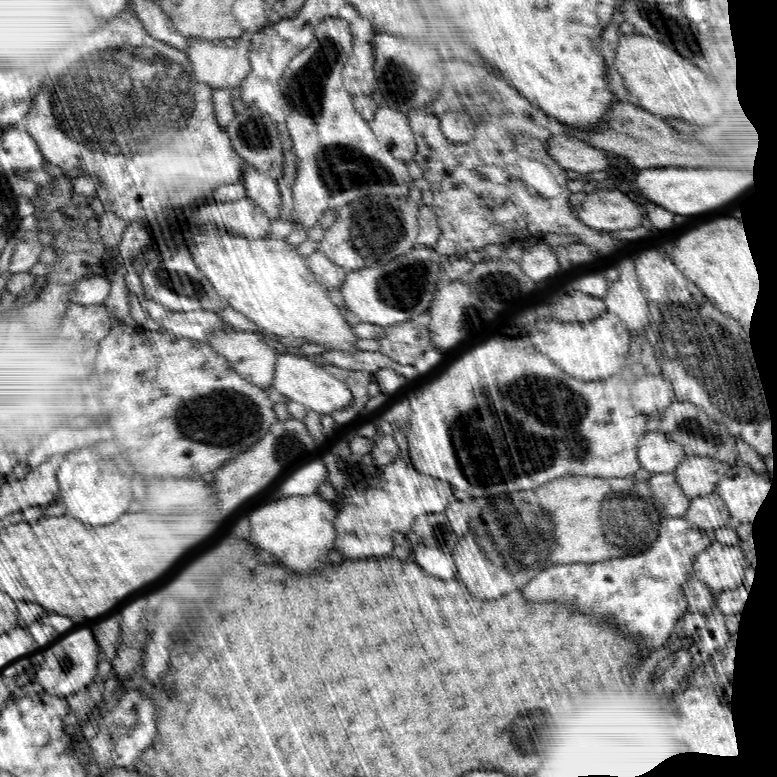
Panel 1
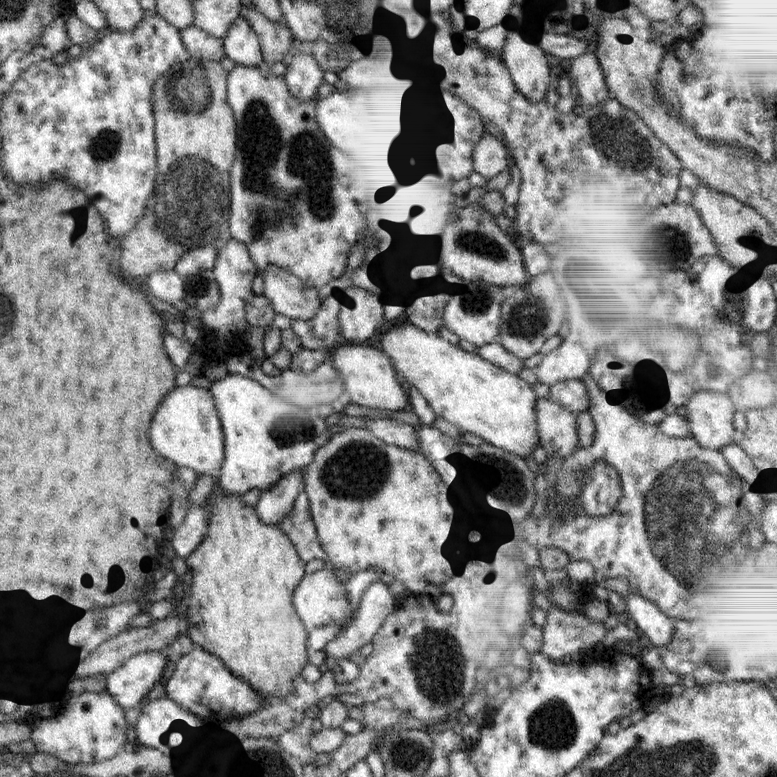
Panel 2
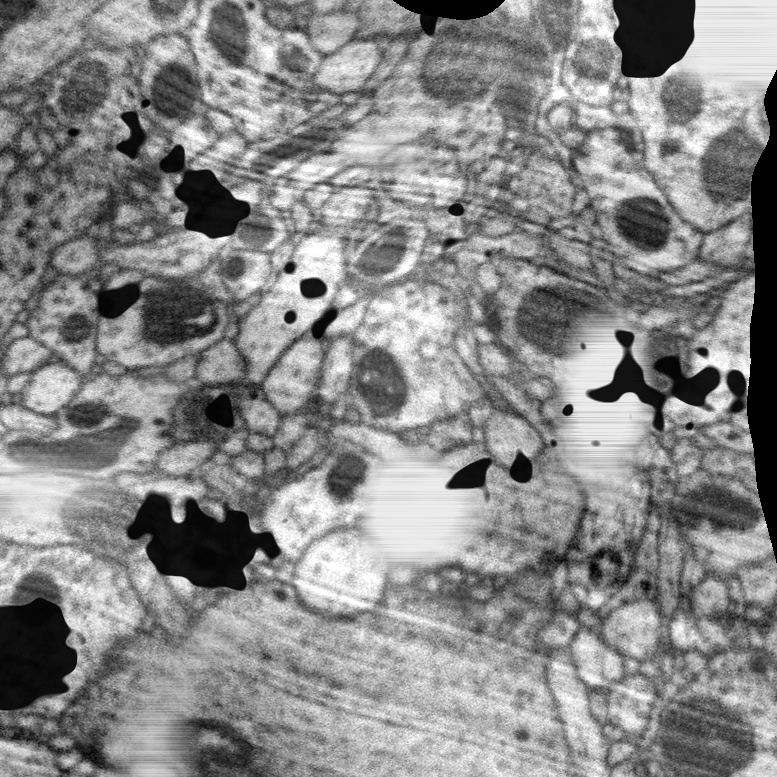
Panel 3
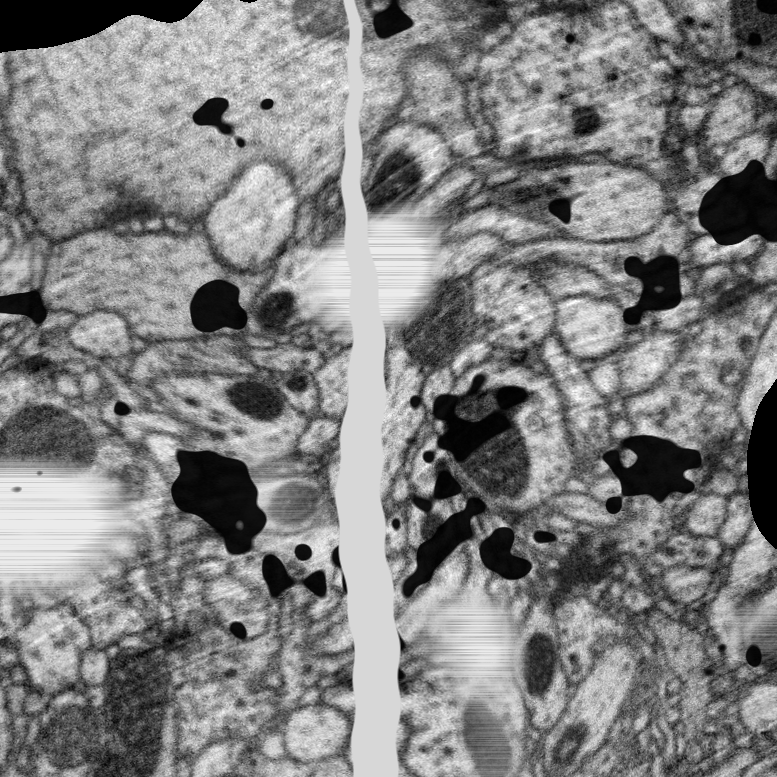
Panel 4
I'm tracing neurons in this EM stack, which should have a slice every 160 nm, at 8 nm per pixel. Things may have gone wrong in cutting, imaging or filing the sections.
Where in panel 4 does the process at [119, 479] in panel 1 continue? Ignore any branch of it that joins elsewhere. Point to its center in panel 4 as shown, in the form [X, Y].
[103, 333]

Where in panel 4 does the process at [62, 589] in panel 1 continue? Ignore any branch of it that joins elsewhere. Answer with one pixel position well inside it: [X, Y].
[158, 285]

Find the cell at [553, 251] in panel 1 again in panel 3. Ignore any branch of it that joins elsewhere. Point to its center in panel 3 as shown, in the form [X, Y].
[77, 258]

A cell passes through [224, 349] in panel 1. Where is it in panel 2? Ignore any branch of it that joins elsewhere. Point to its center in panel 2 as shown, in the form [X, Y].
[391, 432]

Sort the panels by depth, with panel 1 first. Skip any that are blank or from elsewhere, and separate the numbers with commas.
1, 2, 3, 4

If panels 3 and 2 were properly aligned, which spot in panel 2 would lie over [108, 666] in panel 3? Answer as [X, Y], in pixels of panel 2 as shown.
[52, 227]

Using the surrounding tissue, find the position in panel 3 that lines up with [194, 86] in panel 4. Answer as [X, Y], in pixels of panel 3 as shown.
[396, 714]

